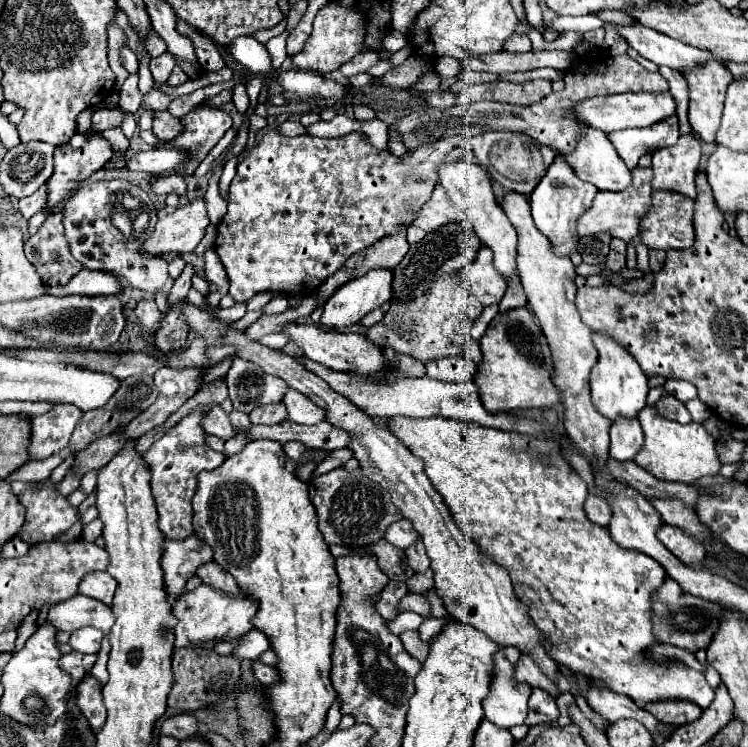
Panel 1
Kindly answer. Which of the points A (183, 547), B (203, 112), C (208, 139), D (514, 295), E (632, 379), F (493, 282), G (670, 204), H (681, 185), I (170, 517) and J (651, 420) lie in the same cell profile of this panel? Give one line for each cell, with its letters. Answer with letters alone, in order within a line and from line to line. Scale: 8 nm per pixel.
A
B C
D
E
F
G
H
I
J

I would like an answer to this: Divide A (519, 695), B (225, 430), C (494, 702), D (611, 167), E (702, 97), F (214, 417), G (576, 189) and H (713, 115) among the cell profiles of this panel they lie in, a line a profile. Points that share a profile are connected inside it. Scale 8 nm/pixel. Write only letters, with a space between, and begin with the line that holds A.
A C
B F
D
E H
G

